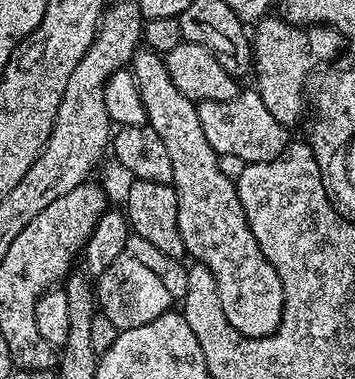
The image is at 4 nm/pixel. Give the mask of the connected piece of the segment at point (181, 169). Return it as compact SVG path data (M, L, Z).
M138 49L131 63L131 71L139 96L146 108L147 125L159 132L159 140L167 147L171 155L173 169L172 187L177 192L177 211L179 212L179 236L183 236L185 253L194 263L208 268L211 276L215 276L215 288L219 292L219 304L223 304L223 316L227 316L227 324L248 338L271 336L281 323L283 304L287 301L286 283L275 272L273 265L263 256L259 244L249 227L249 218L243 212L243 204L237 195L237 183L232 177L221 171L222 159L207 144L207 136L203 136L203 124L199 124L197 103L183 96L175 84L171 84L171 76L165 67L165 59L154 50Z

